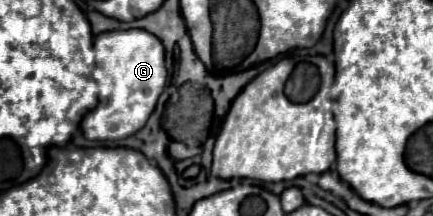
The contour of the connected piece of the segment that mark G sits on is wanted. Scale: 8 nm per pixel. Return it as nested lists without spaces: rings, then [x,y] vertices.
[[[112,30],[94,40],[96,68],[92,78],[100,82],[104,100],[82,120],[82,132],[88,140],[120,140],[138,132],[152,114],[158,94],[164,90],[168,70],[164,64],[162,42],[146,30]]]

